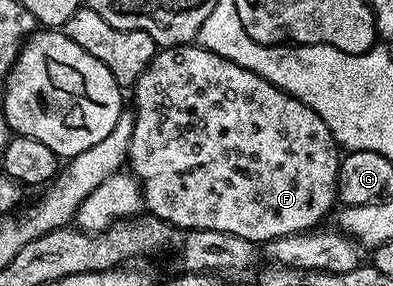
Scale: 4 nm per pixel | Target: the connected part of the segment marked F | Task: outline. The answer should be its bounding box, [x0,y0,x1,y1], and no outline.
[126,42,342,242]

